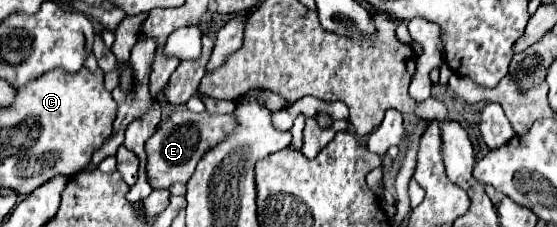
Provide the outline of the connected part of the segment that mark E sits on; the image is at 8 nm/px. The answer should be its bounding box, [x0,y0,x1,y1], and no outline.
[146,109,236,189]

